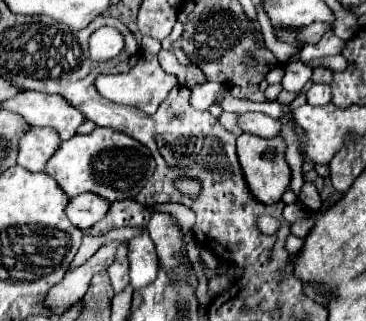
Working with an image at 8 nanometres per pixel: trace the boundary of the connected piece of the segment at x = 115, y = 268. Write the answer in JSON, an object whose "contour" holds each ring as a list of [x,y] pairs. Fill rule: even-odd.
{"contour":[[[122,243],[122,257],[114,259],[114,263],[106,269],[112,281],[114,291],[122,291],[128,285],[128,259],[126,259],[126,243]]]}

